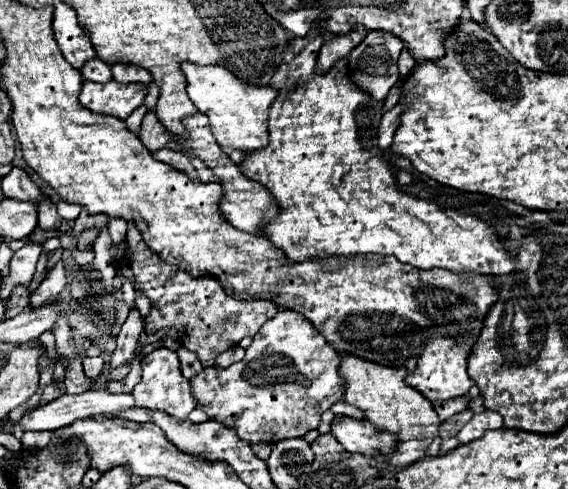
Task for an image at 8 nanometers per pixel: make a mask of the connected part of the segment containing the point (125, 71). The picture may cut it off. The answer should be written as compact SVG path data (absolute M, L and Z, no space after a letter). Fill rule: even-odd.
M114 65L112 73L114 73L116 81L140 81L146 87L152 83L150 73L142 67L136 67L136 65Z

